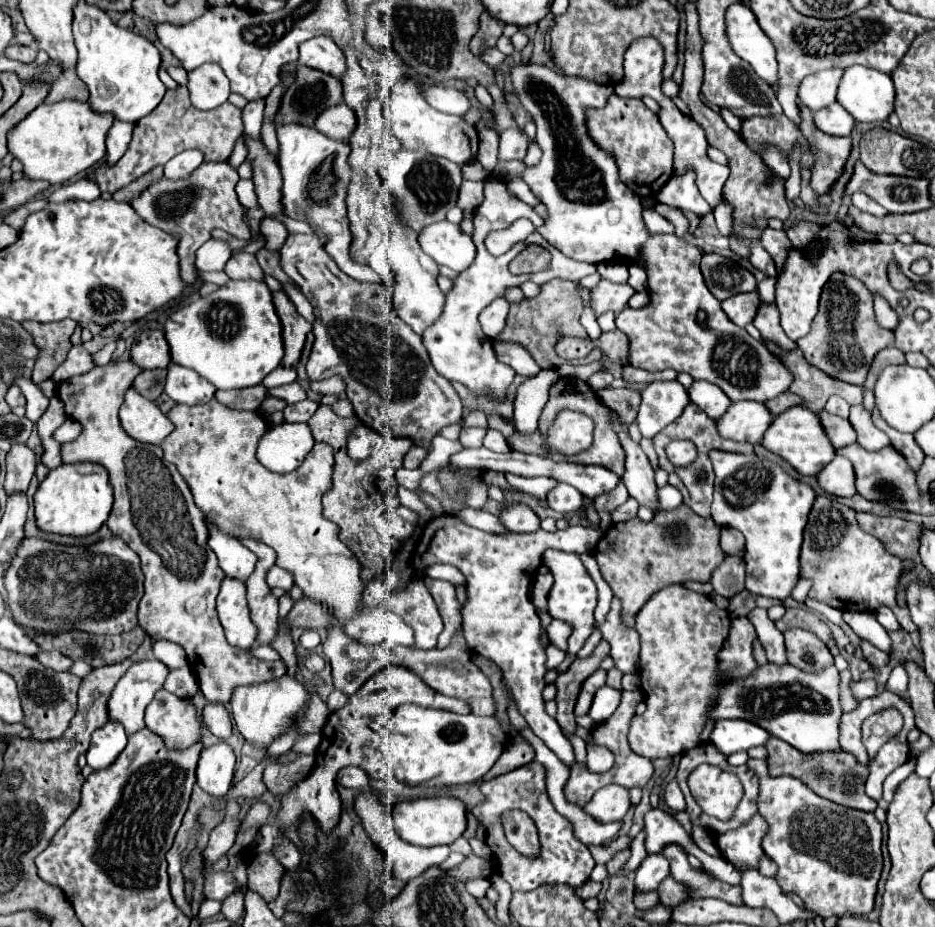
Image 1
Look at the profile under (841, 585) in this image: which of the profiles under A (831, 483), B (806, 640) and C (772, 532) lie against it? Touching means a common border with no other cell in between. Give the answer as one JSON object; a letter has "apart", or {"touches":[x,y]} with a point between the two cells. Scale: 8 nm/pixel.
{"A":{"touches":[829,496]},"B":"apart","C":{"touches":[803,535]}}

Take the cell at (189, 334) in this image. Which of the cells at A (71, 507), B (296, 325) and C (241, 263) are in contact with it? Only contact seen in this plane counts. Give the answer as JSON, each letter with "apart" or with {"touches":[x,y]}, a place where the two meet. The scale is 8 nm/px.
{"A":"apart","B":{"touches":[281,327]},"C":{"touches":[247,279]}}

